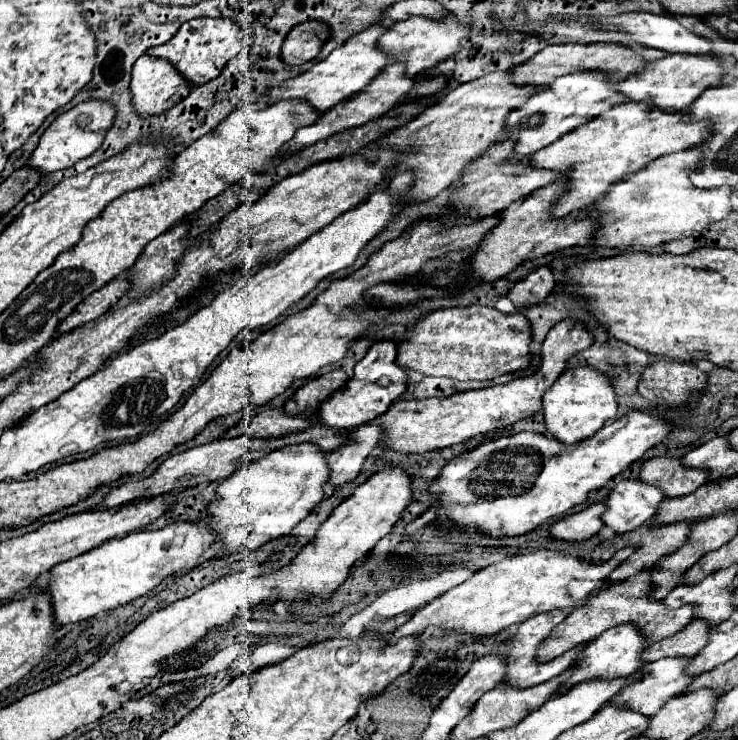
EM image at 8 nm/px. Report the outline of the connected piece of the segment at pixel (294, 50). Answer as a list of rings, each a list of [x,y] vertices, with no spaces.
[[[318,21],[292,27],[282,45],[282,63],[288,67],[298,67],[312,61],[322,49],[328,35],[328,27]]]

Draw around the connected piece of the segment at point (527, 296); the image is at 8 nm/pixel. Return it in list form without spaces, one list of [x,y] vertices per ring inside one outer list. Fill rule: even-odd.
[[[538,267],[534,269],[530,275],[526,275],[524,279],[516,281],[514,287],[508,291],[510,301],[516,307],[526,307],[526,305],[534,305],[544,301],[552,291],[554,291],[554,275],[548,267]]]

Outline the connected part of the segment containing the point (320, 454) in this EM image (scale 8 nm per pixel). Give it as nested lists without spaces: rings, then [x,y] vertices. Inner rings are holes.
[[[286,445],[224,479],[216,489],[216,501],[208,507],[212,527],[220,531],[224,541],[224,553],[254,551],[266,541],[288,535],[324,499],[324,489],[330,481],[326,461],[328,453],[318,445]]]

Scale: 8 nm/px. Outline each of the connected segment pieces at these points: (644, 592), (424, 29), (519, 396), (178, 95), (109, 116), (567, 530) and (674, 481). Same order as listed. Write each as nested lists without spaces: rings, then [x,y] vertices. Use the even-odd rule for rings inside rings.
[[[642,569],[640,573],[620,581],[620,583],[608,583],[606,587],[598,589],[596,593],[592,593],[584,605],[576,607],[570,611],[570,615],[554,627],[554,631],[550,633],[550,637],[540,645],[538,649],[538,657],[540,661],[550,661],[552,657],[560,657],[562,653],[566,653],[568,649],[576,647],[578,643],[584,641],[592,641],[594,637],[602,635],[606,629],[620,625],[620,623],[636,623],[642,633],[648,637],[650,643],[656,643],[680,629],[684,629],[692,619],[694,619],[694,605],[684,605],[680,609],[668,609],[662,601],[652,601],[648,597],[650,589],[652,589],[652,569]]]
[[[454,13],[444,15],[440,21],[430,17],[408,17],[404,21],[394,23],[380,39],[378,45],[386,53],[390,53],[396,61],[406,63],[406,73],[412,77],[424,69],[434,67],[436,63],[456,55],[460,51],[460,41],[466,39],[472,31],[470,23],[462,23]]]
[[[574,319],[560,321],[544,339],[540,367],[532,375],[516,377],[504,385],[494,385],[488,389],[476,391],[462,391],[452,393],[448,397],[430,397],[430,399],[410,399],[410,401],[394,401],[390,409],[376,417],[386,431],[386,447],[402,453],[424,453],[432,449],[450,447],[472,439],[476,435],[484,435],[494,429],[510,427],[512,423],[532,417],[542,409],[542,395],[554,385],[560,373],[566,369],[566,361],[588,349],[592,345],[592,335],[584,329],[584,325],[576,323]]]
[[[142,55],[132,67],[130,93],[132,93],[134,111],[140,117],[152,117],[152,115],[160,115],[160,113],[172,109],[178,101],[182,101],[190,93],[190,87],[186,85],[186,81],[180,77],[180,73],[166,59]]]
[[[86,101],[76,105],[74,109],[66,111],[64,115],[56,117],[46,133],[40,137],[38,147],[34,149],[32,157],[28,159],[28,167],[40,169],[40,175],[48,175],[52,171],[62,171],[78,163],[80,159],[92,155],[104,141],[108,127],[114,121],[114,107],[108,101]]]
[[[592,503],[574,515],[566,515],[550,527],[550,535],[564,541],[590,539],[604,527],[602,515],[606,513],[606,509],[606,503]]]
[[[654,457],[644,461],[640,479],[660,487],[666,497],[682,497],[704,485],[708,471],[686,467],[676,457]]]

